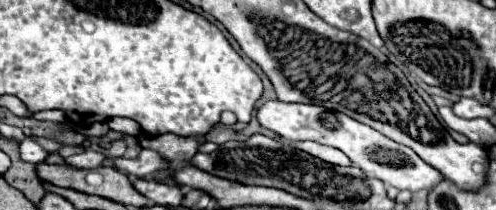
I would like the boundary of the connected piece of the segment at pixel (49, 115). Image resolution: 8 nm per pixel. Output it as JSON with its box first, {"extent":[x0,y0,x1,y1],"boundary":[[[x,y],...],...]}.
{"extent":[32,110,66,122],"boundary":[[[44,110],[32,115],[33,118],[41,121],[65,122],[66,116],[62,110]]]}

